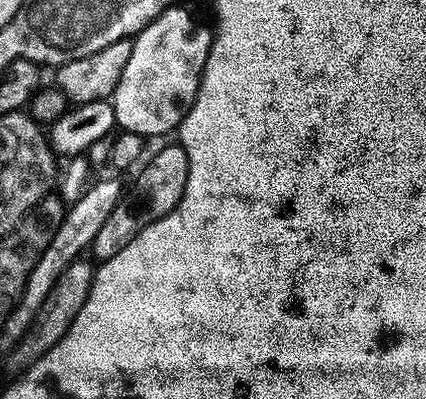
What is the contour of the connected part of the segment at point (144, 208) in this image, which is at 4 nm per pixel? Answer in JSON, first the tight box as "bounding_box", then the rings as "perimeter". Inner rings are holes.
{"bounding_box":[90,141,188,261],"perimeter":[[[172,141],[169,147],[164,147],[161,151],[156,151],[151,155],[152,152],[147,156],[143,166],[139,168],[140,176],[133,181],[132,188],[129,191],[127,188],[126,193],[121,194],[116,208],[112,210],[110,217],[106,217],[102,229],[98,229],[90,248],[93,260],[103,261],[114,257],[114,253],[118,253],[118,249],[126,249],[126,245],[130,245],[130,241],[134,241],[134,237],[138,237],[142,228],[158,221],[166,213],[170,213],[170,209],[174,209],[178,205],[178,201],[186,189],[186,177],[188,176],[186,149],[181,147],[179,142]]]}

